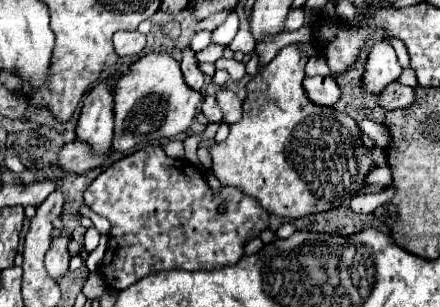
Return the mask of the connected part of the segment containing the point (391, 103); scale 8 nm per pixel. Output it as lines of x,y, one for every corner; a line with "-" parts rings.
399,82
389,84
389,88
385,88
379,94
379,106
385,110
397,110
397,108
407,108
411,106
415,100
415,92
409,86
403,86

